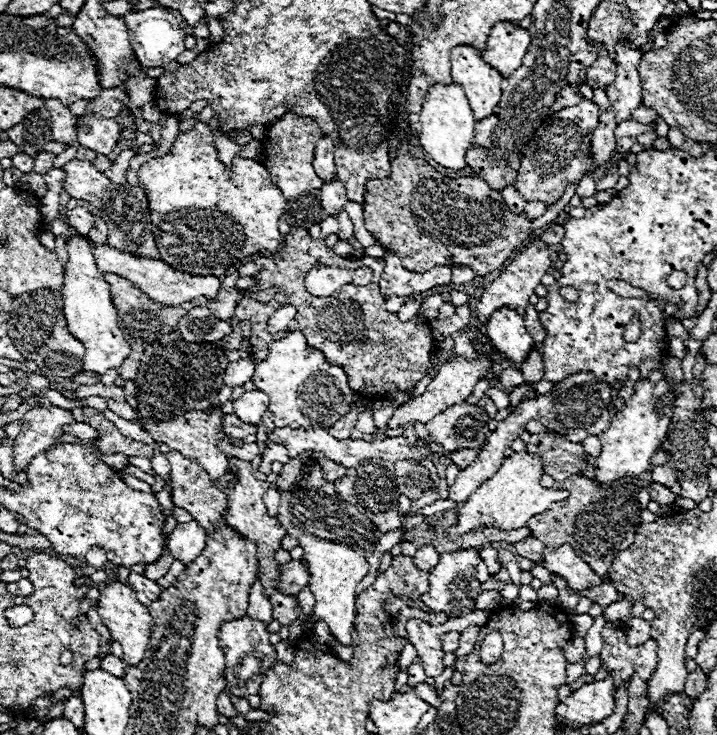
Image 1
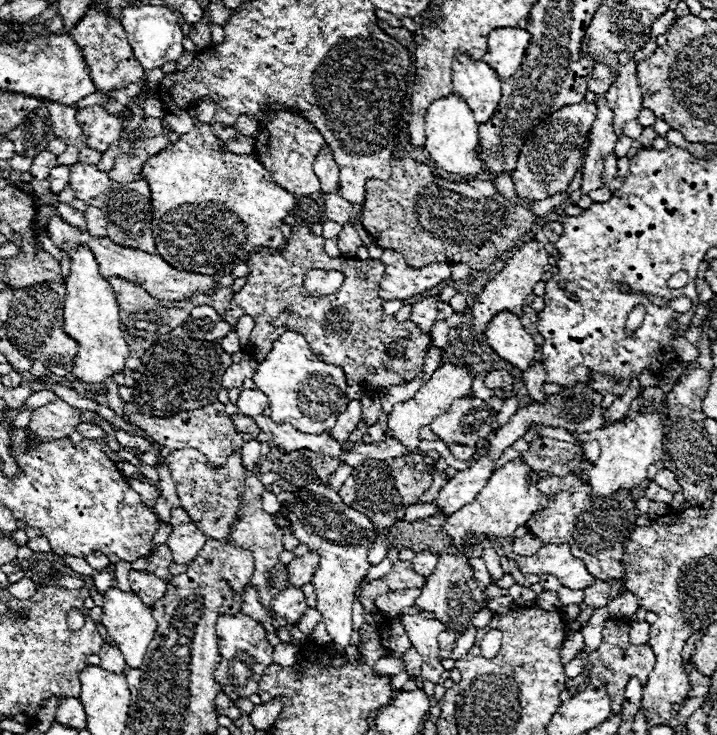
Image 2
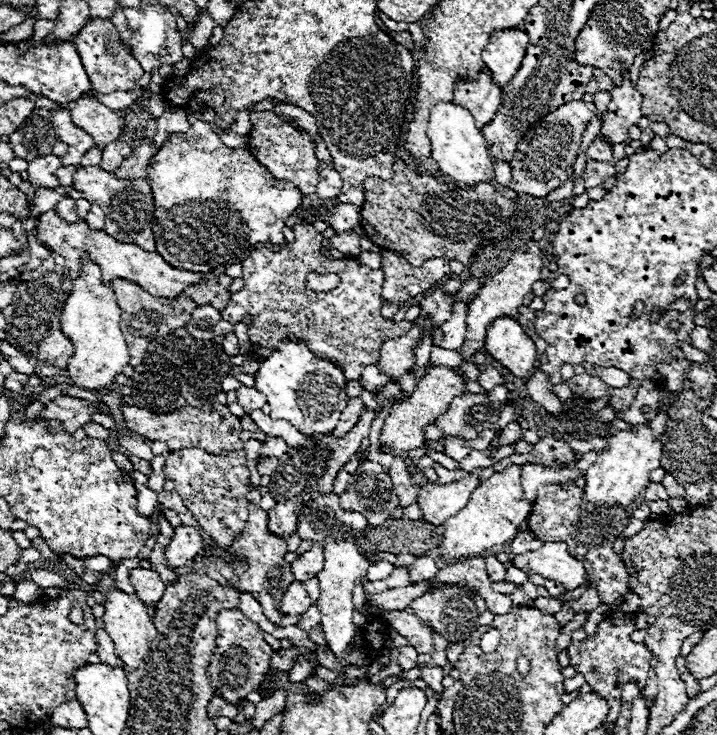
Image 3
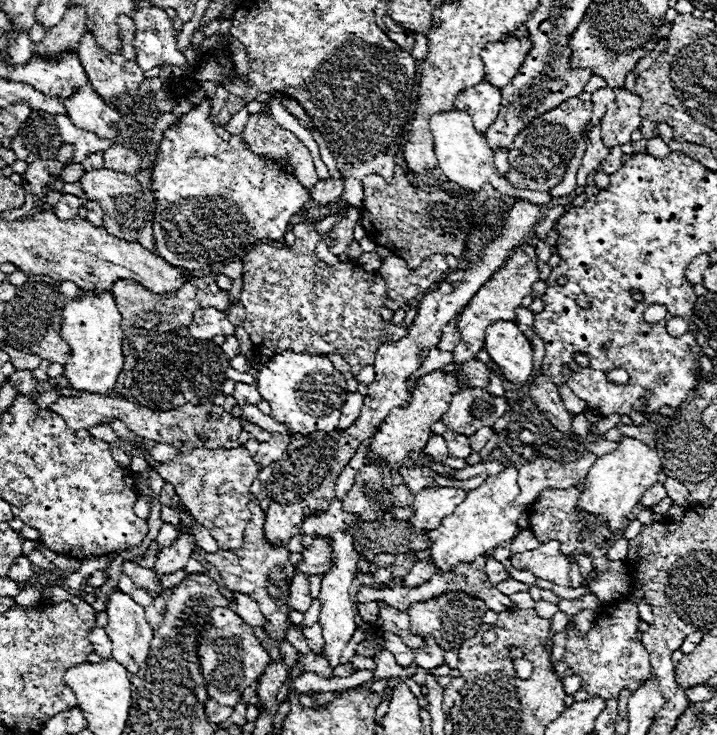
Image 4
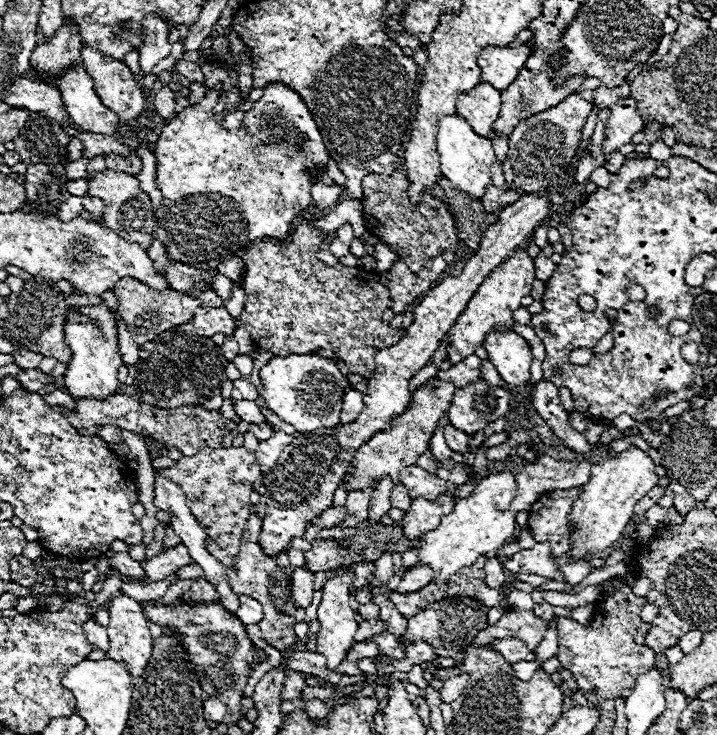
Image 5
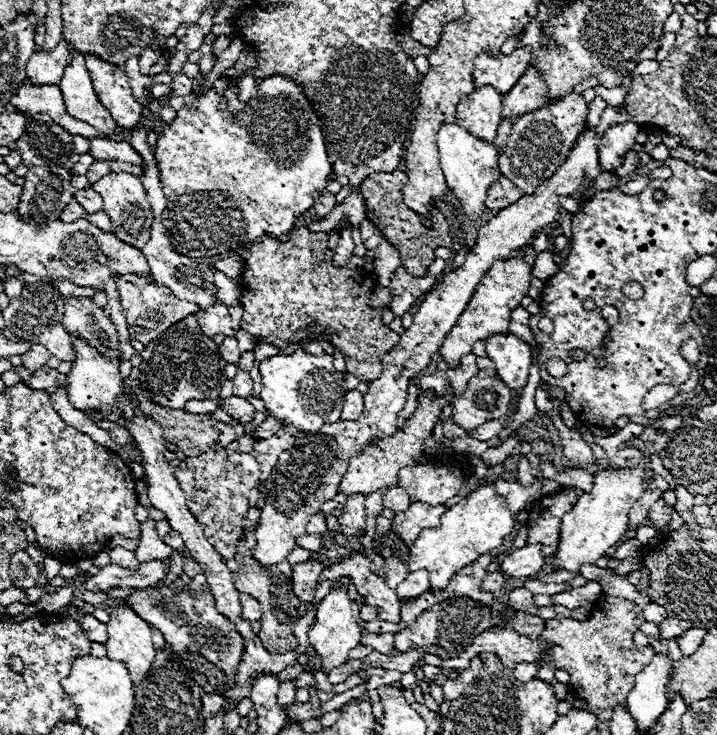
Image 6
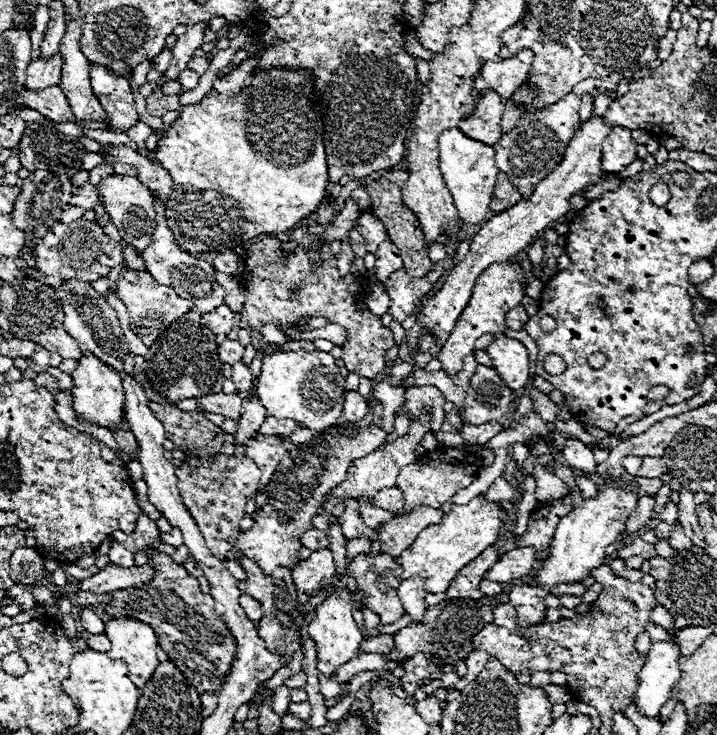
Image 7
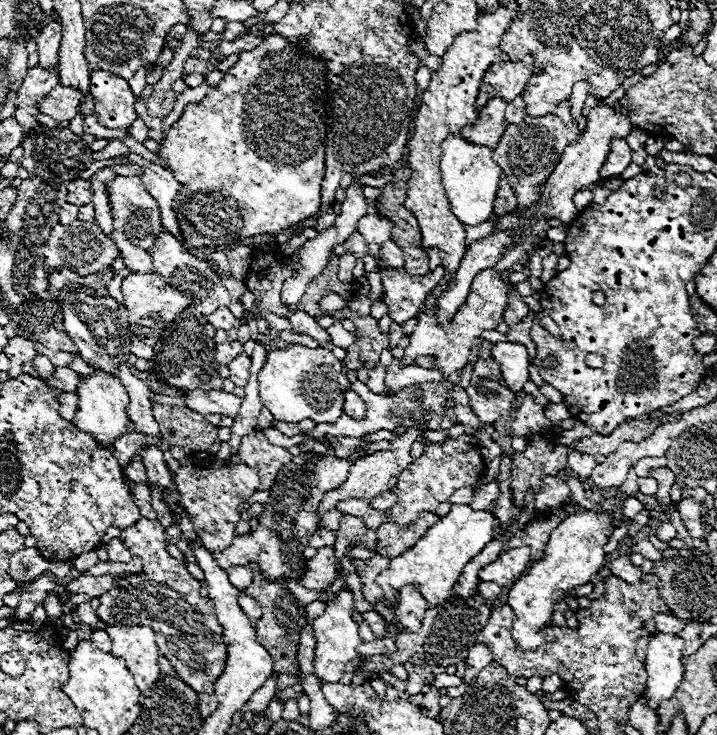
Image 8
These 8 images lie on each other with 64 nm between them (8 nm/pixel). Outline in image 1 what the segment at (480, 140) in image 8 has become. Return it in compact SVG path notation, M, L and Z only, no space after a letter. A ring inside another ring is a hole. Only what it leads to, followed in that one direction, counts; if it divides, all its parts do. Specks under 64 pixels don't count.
M456 46L450 52L452 82L460 84L468 96L476 120L488 118L502 96L502 76L470 46Z

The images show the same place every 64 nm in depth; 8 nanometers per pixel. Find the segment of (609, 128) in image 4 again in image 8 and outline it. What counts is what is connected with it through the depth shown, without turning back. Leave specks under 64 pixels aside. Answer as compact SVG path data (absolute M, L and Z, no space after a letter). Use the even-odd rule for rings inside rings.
M622 138L612 142L612 150L604 162L604 168L600 168L600 178L610 178L610 176L618 176L624 172L624 168L632 162L630 160L632 150L628 146L628 142Z

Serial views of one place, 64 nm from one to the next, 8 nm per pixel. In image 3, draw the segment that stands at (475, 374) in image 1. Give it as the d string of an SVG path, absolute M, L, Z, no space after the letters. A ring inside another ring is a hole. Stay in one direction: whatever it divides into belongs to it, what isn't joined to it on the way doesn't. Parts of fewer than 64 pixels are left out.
M438 366L438 368L432 368L430 372L426 372L422 378L418 378L412 396L400 404L394 404L394 408L390 410L390 416L386 418L386 422L382 426L382 434L380 434L380 442L378 442L380 448L388 448L388 452L396 458L404 458L404 454L408 450L420 448L426 442L424 426L434 424L436 418L448 410L452 398L460 396L460 394L464 394L464 382L450 368Z

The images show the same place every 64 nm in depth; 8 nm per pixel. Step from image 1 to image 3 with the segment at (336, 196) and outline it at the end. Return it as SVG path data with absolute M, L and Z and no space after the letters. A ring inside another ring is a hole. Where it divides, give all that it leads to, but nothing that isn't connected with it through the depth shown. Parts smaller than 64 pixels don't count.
M336 204L328 216L328 224L336 234L350 232L360 224L360 208L352 204Z

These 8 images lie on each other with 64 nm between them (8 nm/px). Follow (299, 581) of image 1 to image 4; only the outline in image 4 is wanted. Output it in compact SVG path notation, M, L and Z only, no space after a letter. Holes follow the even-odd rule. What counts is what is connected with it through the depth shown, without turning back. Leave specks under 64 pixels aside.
M314 538L312 546L302 552L302 562L296 566L298 572L312 576L322 574L324 568L332 564L332 548L328 544L328 538Z

